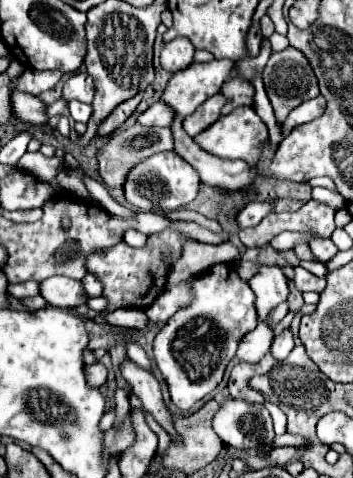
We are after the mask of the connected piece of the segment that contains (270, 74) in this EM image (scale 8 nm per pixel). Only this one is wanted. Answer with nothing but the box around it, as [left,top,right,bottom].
[263,47,319,123]

